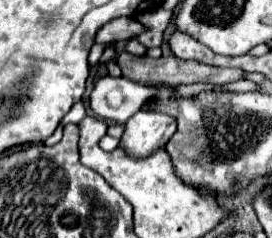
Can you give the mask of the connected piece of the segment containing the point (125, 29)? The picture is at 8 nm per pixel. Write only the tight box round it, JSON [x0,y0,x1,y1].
[95,18,145,44]

